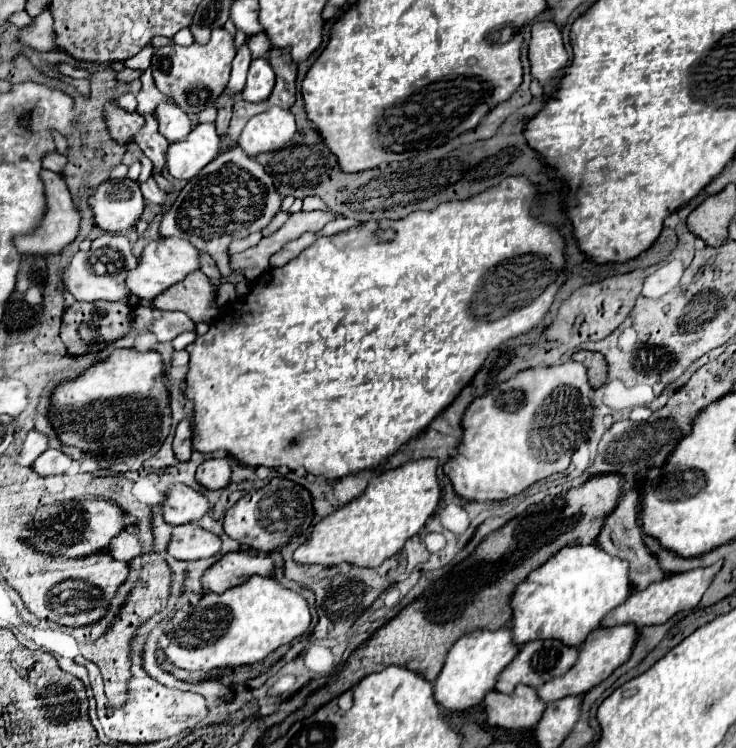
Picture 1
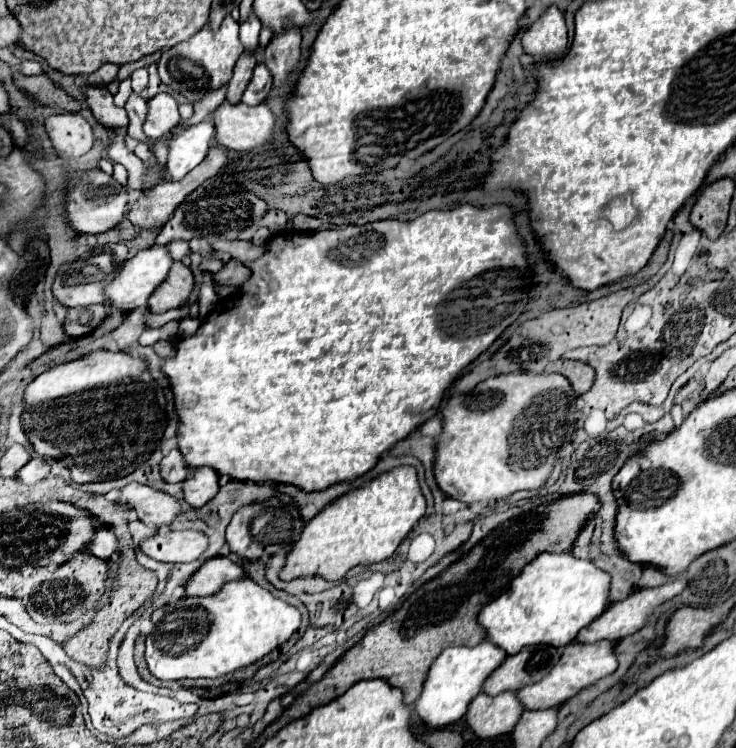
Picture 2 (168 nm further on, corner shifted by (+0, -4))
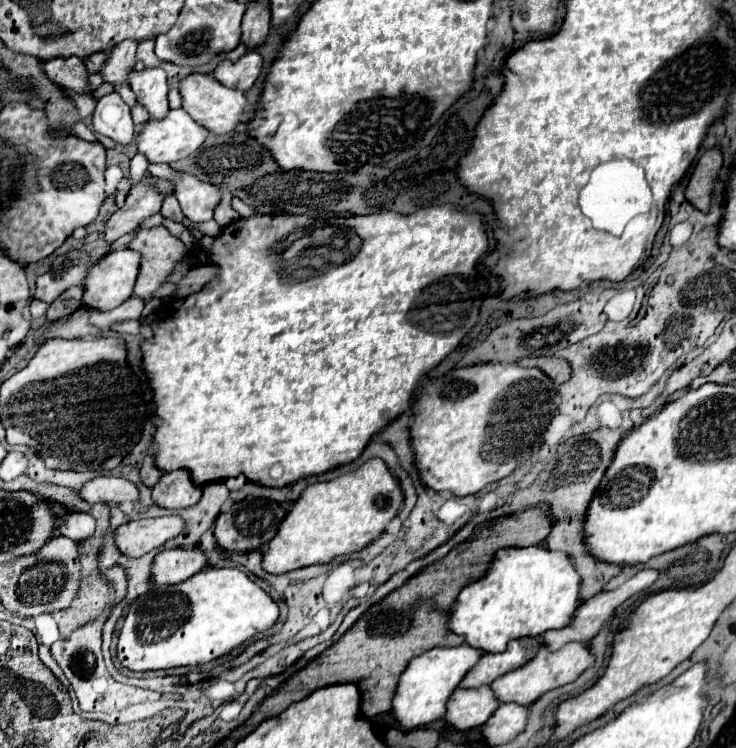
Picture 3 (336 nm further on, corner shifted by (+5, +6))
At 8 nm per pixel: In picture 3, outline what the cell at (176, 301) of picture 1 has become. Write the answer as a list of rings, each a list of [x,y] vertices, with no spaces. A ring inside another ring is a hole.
[[[159,225],[159,227],[151,227],[151,229],[143,229],[143,227],[139,227],[137,231],[135,231],[135,237],[129,241],[129,245],[127,245],[129,249],[135,249],[137,253],[141,253],[141,273],[139,273],[139,277],[137,277],[137,297],[143,297],[145,299],[145,311],[143,311],[143,317],[141,317],[141,321],[151,321],[151,313],[161,305],[161,299],[153,299],[151,295],[153,295],[153,291],[155,289],[159,289],[163,283],[165,283],[165,279],[169,277],[169,273],[173,271],[173,265],[179,261],[179,259],[183,259],[183,255],[187,253],[187,247],[177,239],[177,237],[173,237],[163,225]]]

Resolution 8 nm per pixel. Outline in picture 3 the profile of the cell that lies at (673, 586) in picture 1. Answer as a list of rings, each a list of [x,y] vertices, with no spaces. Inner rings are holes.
[[[643,569],[643,571],[637,571],[631,579],[627,579],[621,587],[617,587],[617,589],[613,589],[613,591],[601,591],[599,595],[595,595],[595,597],[583,601],[583,603],[575,609],[571,623],[569,623],[567,627],[563,627],[563,629],[543,633],[543,635],[541,635],[541,643],[543,643],[547,649],[551,649],[551,651],[557,651],[559,647],[563,647],[563,645],[567,645],[567,643],[571,643],[571,641],[589,643],[589,641],[597,635],[597,631],[601,629],[601,625],[613,615],[613,611],[615,611],[623,601],[627,601],[631,595],[635,595],[635,593],[639,593],[639,591],[651,587],[657,577],[659,577],[657,571],[653,571],[653,569]]]

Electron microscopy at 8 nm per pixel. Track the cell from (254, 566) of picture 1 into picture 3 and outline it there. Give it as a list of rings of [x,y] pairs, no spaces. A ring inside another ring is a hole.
[[[163,549],[151,565],[151,581],[171,585],[185,581],[207,567],[207,557],[199,549]]]

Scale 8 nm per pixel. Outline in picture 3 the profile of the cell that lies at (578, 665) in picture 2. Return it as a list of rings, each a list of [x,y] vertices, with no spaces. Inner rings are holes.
[[[569,643],[557,651],[547,651],[547,647],[541,647],[539,653],[535,653],[535,657],[529,663],[525,663],[521,669],[513,669],[505,673],[505,677],[497,677],[497,681],[493,681],[489,687],[497,695],[497,701],[501,703],[531,705],[543,693],[575,681],[591,665],[593,665],[593,655],[583,643]]]

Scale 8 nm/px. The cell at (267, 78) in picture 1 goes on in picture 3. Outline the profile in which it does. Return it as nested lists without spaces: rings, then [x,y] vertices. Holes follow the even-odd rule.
[[[247,51],[237,61],[223,59],[215,67],[213,75],[215,75],[217,81],[221,81],[227,87],[233,87],[233,89],[239,89],[239,91],[247,91],[257,81],[257,77],[261,73],[261,65],[263,65],[261,55],[257,51]]]

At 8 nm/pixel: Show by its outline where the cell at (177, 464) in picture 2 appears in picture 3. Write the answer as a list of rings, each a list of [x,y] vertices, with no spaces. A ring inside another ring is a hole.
[[[149,455],[149,457],[145,457],[143,459],[143,463],[141,463],[141,469],[139,469],[139,477],[141,477],[141,481],[143,481],[143,485],[147,485],[147,487],[153,487],[155,485],[155,481],[157,479],[161,479],[161,471],[153,465],[153,457]]]

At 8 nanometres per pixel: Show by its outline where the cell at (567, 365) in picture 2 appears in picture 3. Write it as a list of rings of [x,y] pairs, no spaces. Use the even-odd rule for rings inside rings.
[[[523,357],[517,359],[517,365],[541,369],[553,383],[565,383],[569,379],[569,363],[559,357]]]

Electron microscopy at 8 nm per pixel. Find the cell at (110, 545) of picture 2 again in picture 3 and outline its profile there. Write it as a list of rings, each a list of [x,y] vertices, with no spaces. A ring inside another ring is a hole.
[[[67,513],[59,517],[57,521],[57,531],[73,541],[81,541],[89,535],[95,533],[95,521],[89,513]]]

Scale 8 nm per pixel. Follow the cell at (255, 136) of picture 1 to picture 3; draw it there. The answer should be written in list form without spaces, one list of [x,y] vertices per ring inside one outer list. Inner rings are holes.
[[[189,73],[185,79],[181,79],[179,93],[181,93],[181,101],[183,101],[181,103],[183,111],[187,111],[193,121],[197,121],[199,125],[203,125],[207,131],[211,131],[215,135],[233,131],[247,105],[247,99],[241,91],[225,87],[215,77],[205,75],[205,73]]]

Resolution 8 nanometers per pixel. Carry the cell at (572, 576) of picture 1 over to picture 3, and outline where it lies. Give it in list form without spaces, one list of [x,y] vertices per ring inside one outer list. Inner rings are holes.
[[[533,545],[525,549],[503,549],[495,553],[493,563],[489,565],[489,569],[479,581],[469,583],[467,587],[461,589],[461,593],[457,595],[457,601],[449,609],[447,627],[449,631],[463,635],[465,643],[475,649],[481,649],[485,653],[501,653],[511,639],[537,637],[545,631],[561,629],[569,625],[577,605],[581,603],[579,585],[581,585],[581,579],[573,567],[573,561],[567,557],[567,553],[549,551],[541,545]]]

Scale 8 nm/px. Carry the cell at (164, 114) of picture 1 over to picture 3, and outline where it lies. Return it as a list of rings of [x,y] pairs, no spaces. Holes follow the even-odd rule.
[[[161,67],[141,69],[129,73],[129,85],[137,95],[137,101],[143,103],[149,111],[149,117],[163,117],[169,111],[167,105],[167,77]]]

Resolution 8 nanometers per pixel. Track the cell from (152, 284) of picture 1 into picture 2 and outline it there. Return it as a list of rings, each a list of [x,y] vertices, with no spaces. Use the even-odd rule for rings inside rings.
[[[152,245],[122,265],[118,277],[114,277],[114,281],[106,287],[106,297],[112,301],[114,307],[118,307],[122,311],[146,307],[150,295],[166,281],[172,265],[174,265],[174,259],[172,259],[170,251],[164,245]]]

